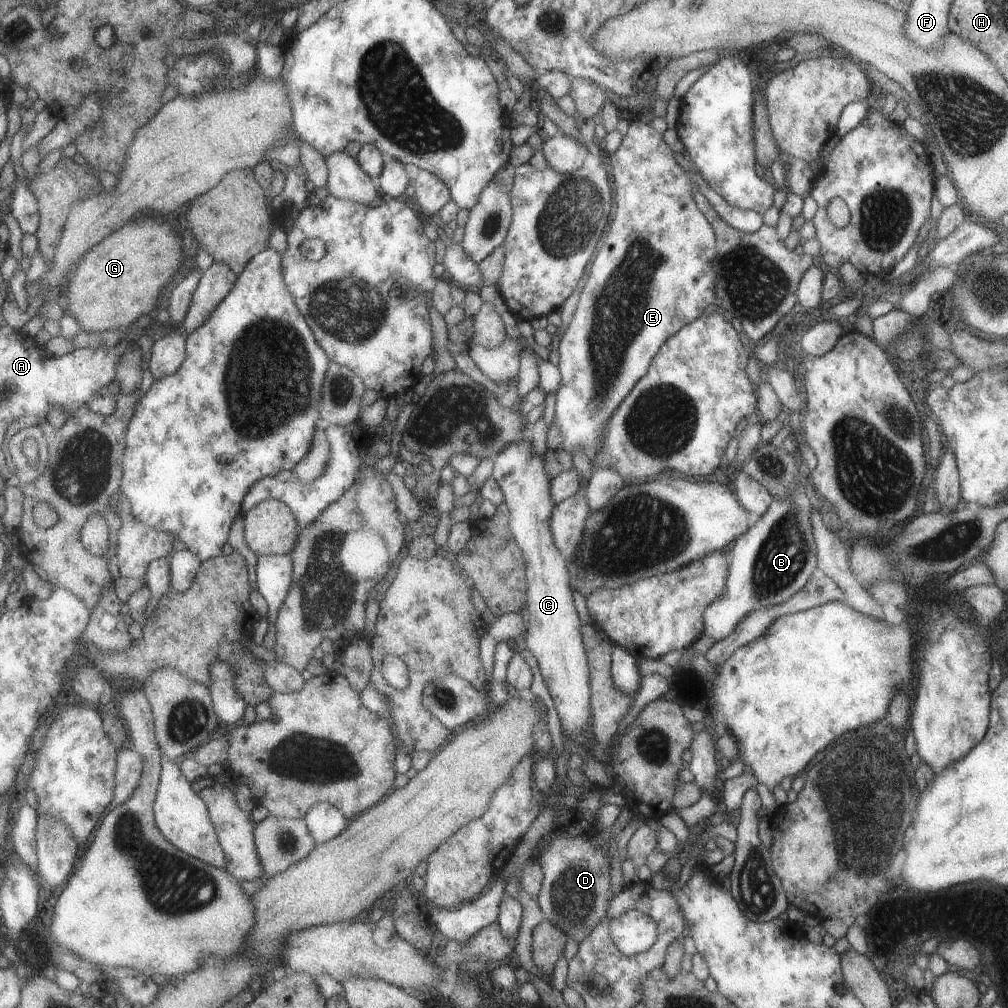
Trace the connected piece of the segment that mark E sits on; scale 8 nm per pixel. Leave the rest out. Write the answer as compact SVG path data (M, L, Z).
M645 119L641 121L636 121L631 124L628 124L628 129L625 134L625 136L622 137L620 145L618 148L615 148L614 152L611 152L611 154L608 155L608 160L610 162L608 166L608 170L610 171L610 176L613 183L613 192L615 192L615 196L612 196L612 200L614 200L615 205L615 212L613 214L613 218L611 220L611 223L609 224L609 232L607 232L606 238L603 240L603 243L600 245L599 249L597 249L597 254L595 254L595 258L593 258L593 261L591 262L591 268L590 272L588 274L588 278L586 280L586 283L584 285L584 288L582 292L579 295L578 303L576 306L576 309L574 310L574 314L572 315L572 319L570 320L570 323L568 324L567 328L561 335L561 338L559 340L559 344L556 348L558 350L558 369L560 370L560 386L558 389L554 392L554 397L556 399L554 404L554 421L558 424L560 437L561 437L561 446L563 450L566 450L570 453L572 456L574 450L578 448L582 448L583 452L588 458L591 460L594 459L594 456L598 453L598 446L600 445L599 435L600 432L603 430L605 421L608 419L608 416L615 410L615 407L627 396L627 393L633 388L633 385L639 380L648 369L648 364L650 363L651 358L653 358L653 355L659 350L659 347L661 344L663 344L664 340L667 340L670 336L673 336L683 325L689 324L692 320L695 320L697 317L700 317L703 315L703 310L709 306L711 303L715 303L717 298L714 291L714 284L715 284L715 271L712 267L712 262L715 256L715 235L713 232L713 229L711 228L711 225L705 220L705 217L699 212L699 209L696 207L695 201L692 197L692 192L697 189L697 186L692 182L692 180L683 172L683 169L679 167L675 163L675 158L673 158L673 151L671 151L667 144L663 142L663 138L661 134L658 134L655 130L651 129L651 126L649 125L649 122Z

